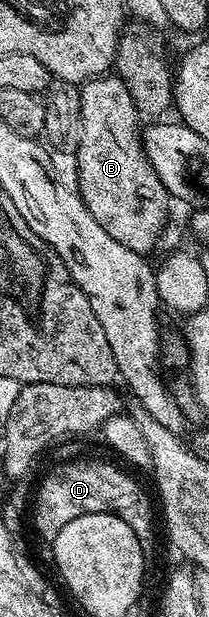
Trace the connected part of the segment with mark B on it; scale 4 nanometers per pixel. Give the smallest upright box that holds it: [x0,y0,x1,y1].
[77,73,171,257]

